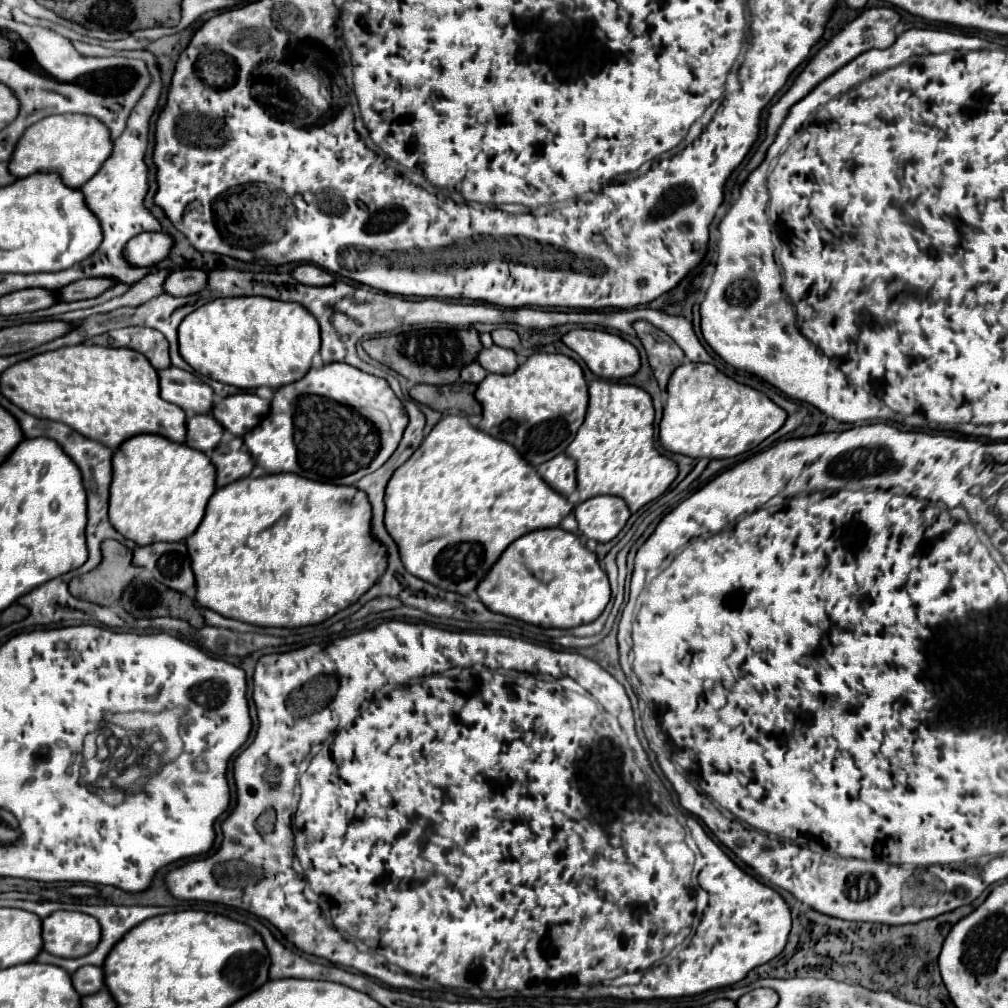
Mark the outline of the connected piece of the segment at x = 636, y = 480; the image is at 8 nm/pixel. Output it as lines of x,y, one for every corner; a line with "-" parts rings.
592,380
588,384
588,412
566,454
576,460
580,500
612,494
620,496
630,512
664,494
678,476
676,462
654,448
652,398
632,384
610,380

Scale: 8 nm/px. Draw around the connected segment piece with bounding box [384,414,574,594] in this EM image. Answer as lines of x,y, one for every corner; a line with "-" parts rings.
448,414
432,428
410,460
394,472
384,500
384,524
398,544
406,570
442,590
458,594
472,592
516,538
530,530
558,526
560,520
574,508
568,498
554,492
538,476
534,466
522,460
514,446
470,426
468,418
462,414

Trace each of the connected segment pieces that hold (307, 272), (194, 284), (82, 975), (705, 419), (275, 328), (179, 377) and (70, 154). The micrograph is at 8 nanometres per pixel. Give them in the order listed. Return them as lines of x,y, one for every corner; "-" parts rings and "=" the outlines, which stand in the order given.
302,264
302,266
298,266
298,268
292,272
292,276
294,276
298,282
306,284
306,286
330,286
330,284
336,282
334,274
322,270
322,268
318,268
318,266
314,266
314,264
=
176,268
164,280
164,292
170,296
188,296
206,286
206,272
198,268
=
100,966
78,968
78,972
74,972
74,976
72,976
72,984
74,984
74,990
80,996
88,996
88,994
94,994
94,992
102,990
104,988
102,968
=
684,362
672,372
668,380
668,402
664,406
664,416
660,422
660,444
670,452
686,454
692,458
730,458
758,446
764,438
782,428
784,422
786,412
762,392
728,378
712,364
=
262,296
218,298
186,316
178,328
178,342
182,358
202,376
236,388
280,388
300,380
310,370
314,354
320,350
320,328
316,318
296,302
280,302
=
170,366
158,372
158,378
162,400
180,406
188,416
210,412
214,404
214,390
196,374
=
60,114
38,120
38,124
32,124
26,134
22,134
10,158
10,172
14,172
16,178
26,178
36,172
56,172
66,186
80,188
100,170
110,152
112,140
104,124
84,114

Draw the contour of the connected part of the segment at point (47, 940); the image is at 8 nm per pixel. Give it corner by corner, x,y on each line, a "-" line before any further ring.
58,910
42,920
42,950
60,958
78,958
94,950
100,924
88,914

